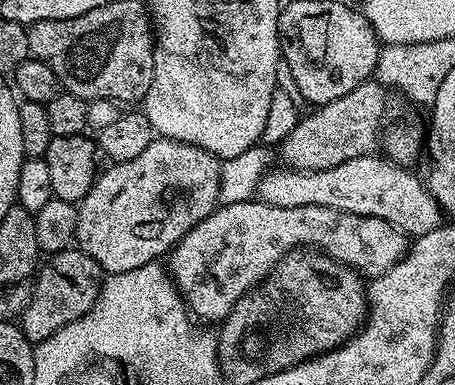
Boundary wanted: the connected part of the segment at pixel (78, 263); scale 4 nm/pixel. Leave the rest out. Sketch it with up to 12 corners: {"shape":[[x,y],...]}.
{"shape":[[85,252],[52,254],[21,316],[33,345],[85,317],[101,272]]}

